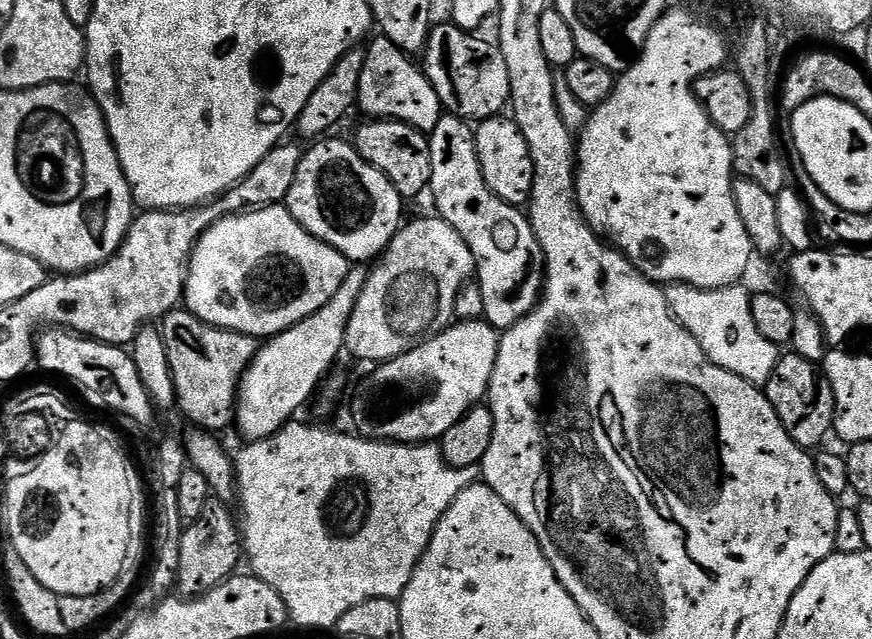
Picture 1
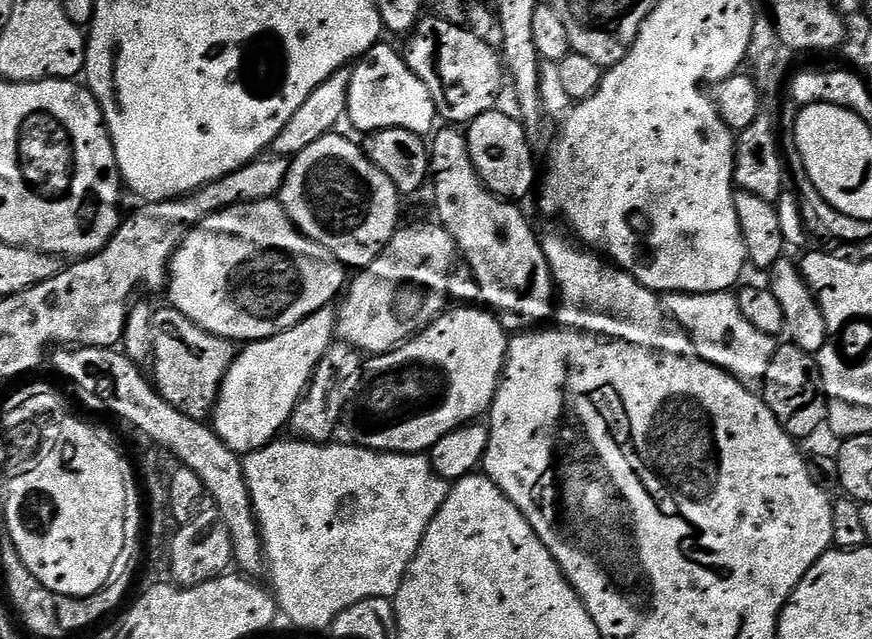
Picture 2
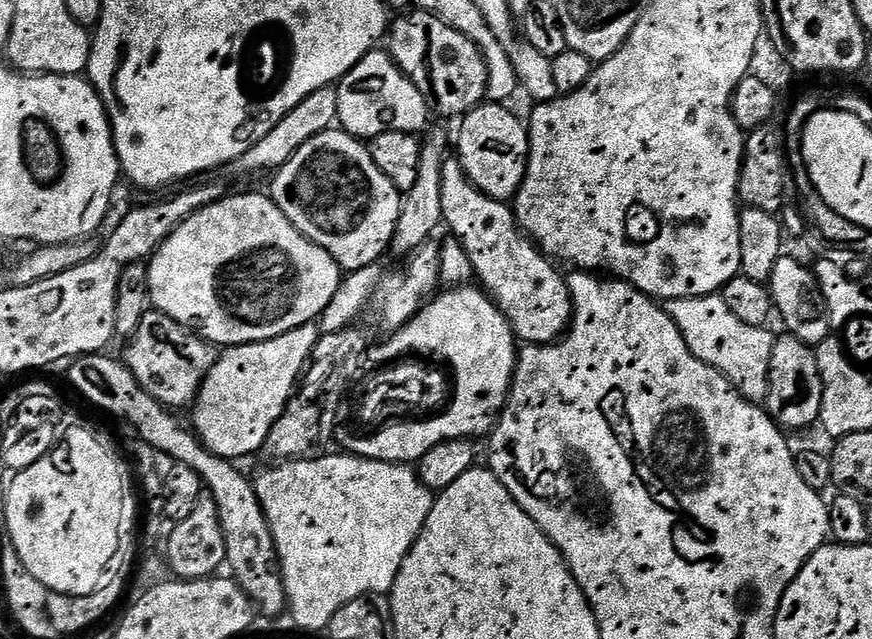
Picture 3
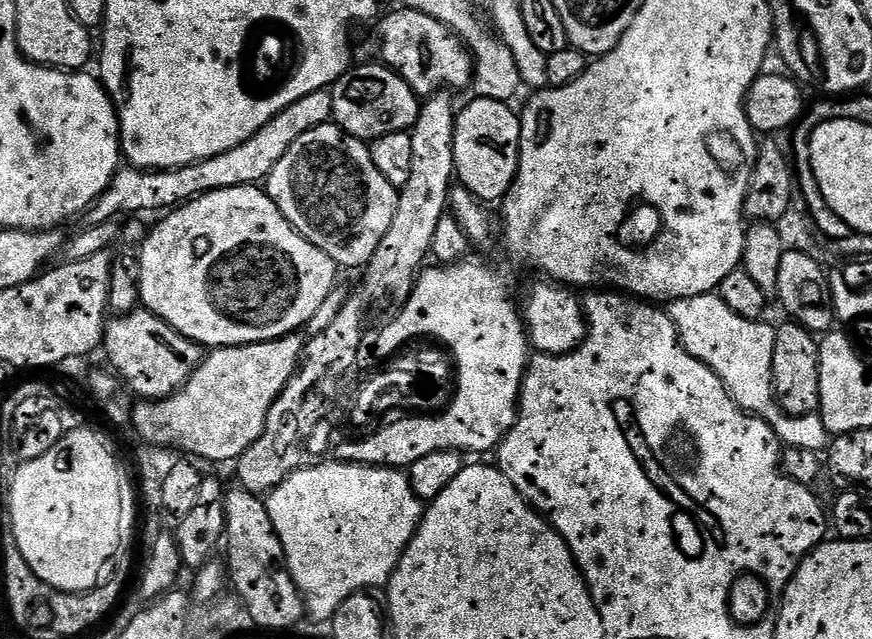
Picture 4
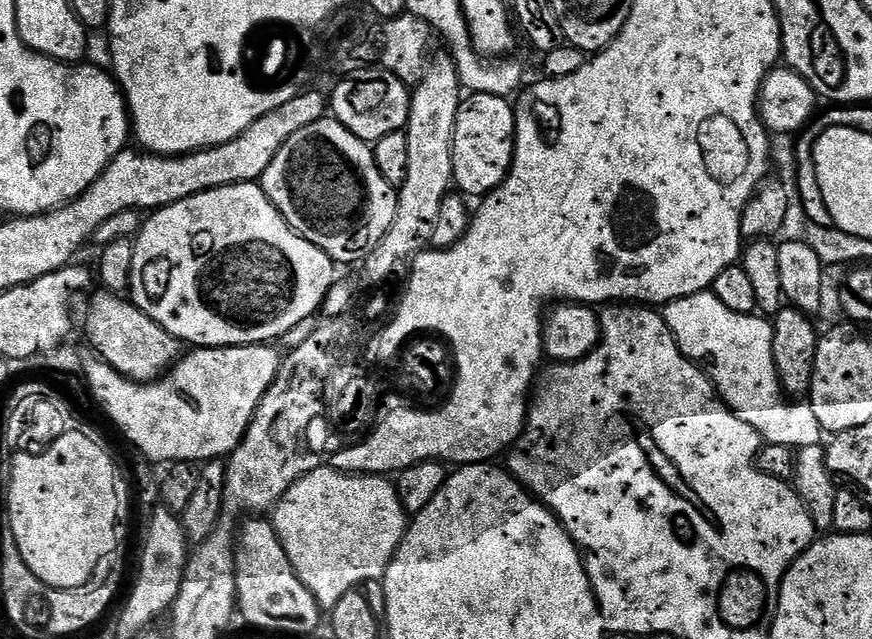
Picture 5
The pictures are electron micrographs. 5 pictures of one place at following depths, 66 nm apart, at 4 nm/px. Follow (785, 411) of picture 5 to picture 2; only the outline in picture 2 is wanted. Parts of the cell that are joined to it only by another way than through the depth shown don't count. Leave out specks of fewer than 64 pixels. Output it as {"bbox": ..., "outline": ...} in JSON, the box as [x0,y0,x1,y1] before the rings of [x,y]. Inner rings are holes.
{"bbox":[662,291,778,386],"outline":[[[731,291],[707,292],[695,296],[689,292],[669,292],[662,300],[664,310],[683,328],[684,333],[692,340],[694,350],[706,362],[718,366],[724,372],[735,376],[752,386],[763,381],[766,366],[770,366],[770,358],[774,358],[778,344],[773,337],[762,334],[762,330],[754,330],[742,310],[738,310],[738,302]]]}

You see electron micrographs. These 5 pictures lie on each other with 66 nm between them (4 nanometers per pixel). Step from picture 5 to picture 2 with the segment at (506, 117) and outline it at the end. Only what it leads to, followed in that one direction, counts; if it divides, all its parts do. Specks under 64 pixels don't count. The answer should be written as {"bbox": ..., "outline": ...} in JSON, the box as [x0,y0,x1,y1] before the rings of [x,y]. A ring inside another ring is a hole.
{"bbox":[467,110,538,202],"outline":[[[493,110],[474,118],[467,125],[468,153],[474,162],[480,181],[501,200],[521,202],[533,195],[538,184],[538,168],[532,157],[532,144],[523,123],[515,115],[507,116],[501,110]]]}

